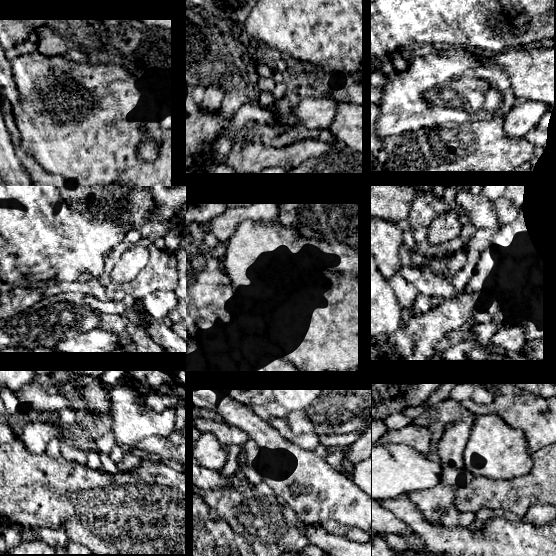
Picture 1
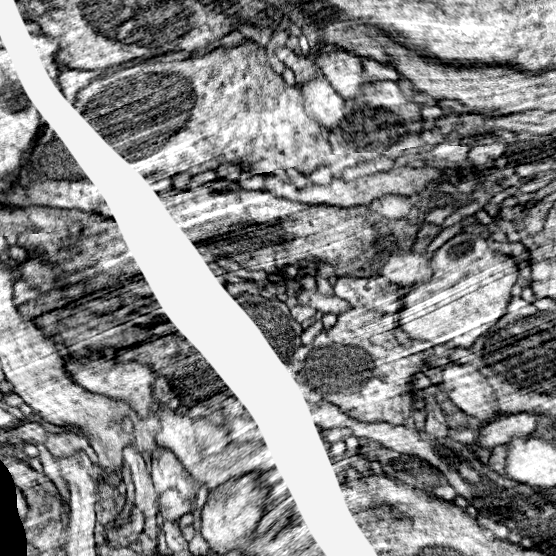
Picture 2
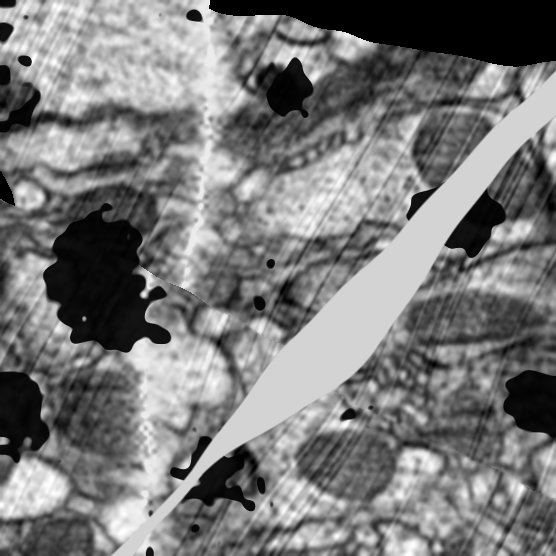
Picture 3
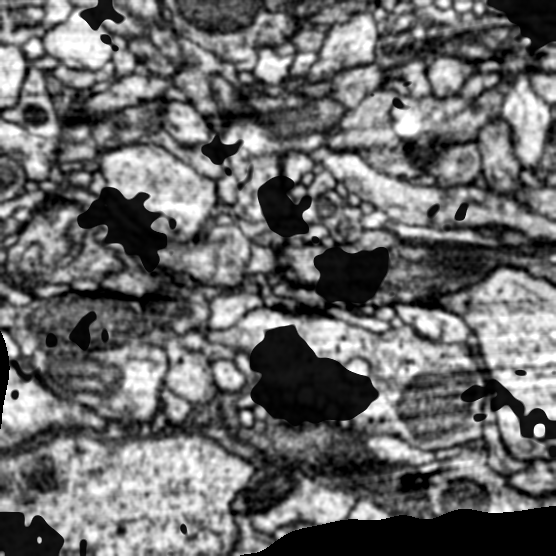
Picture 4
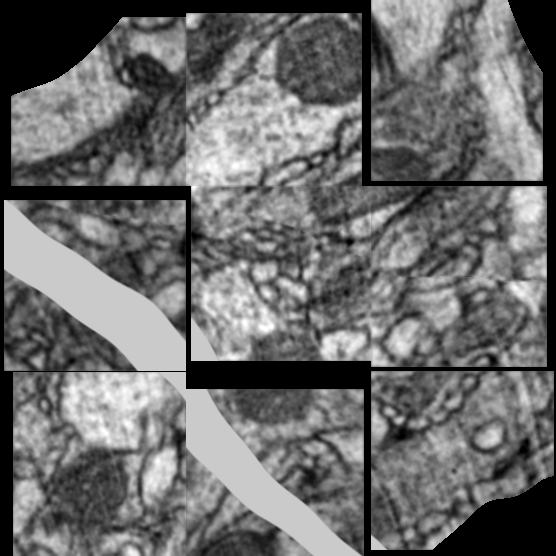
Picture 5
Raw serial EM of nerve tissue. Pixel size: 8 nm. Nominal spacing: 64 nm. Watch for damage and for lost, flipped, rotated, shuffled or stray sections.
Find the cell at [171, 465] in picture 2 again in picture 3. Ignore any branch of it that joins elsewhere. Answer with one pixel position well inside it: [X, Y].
[482, 483]

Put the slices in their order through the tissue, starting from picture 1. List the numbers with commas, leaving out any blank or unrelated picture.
1, 4, 5, 3, 2

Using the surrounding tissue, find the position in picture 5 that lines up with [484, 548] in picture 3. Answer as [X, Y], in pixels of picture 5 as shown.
[442, 388]

